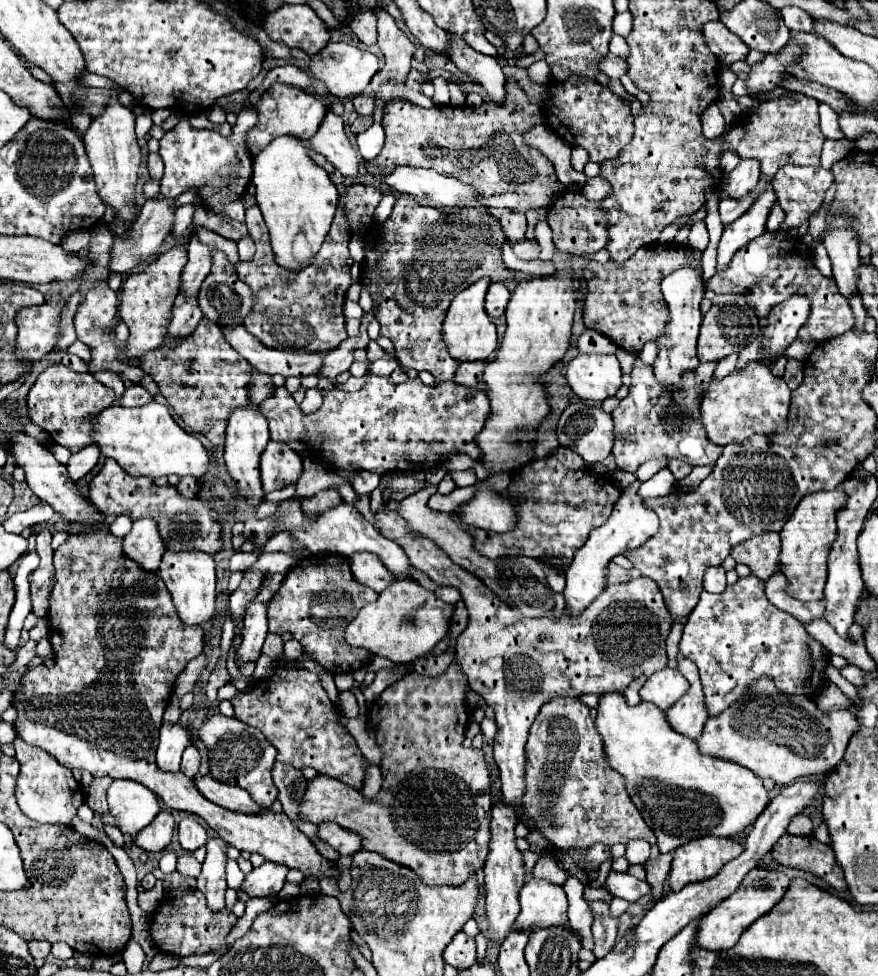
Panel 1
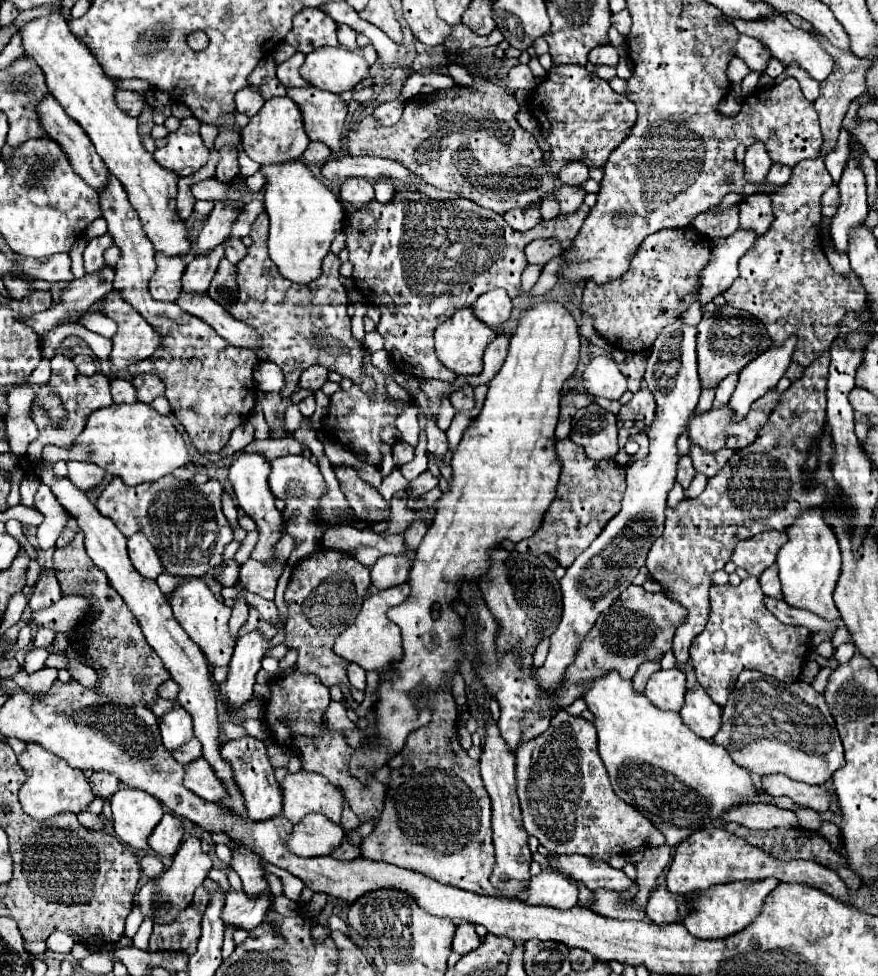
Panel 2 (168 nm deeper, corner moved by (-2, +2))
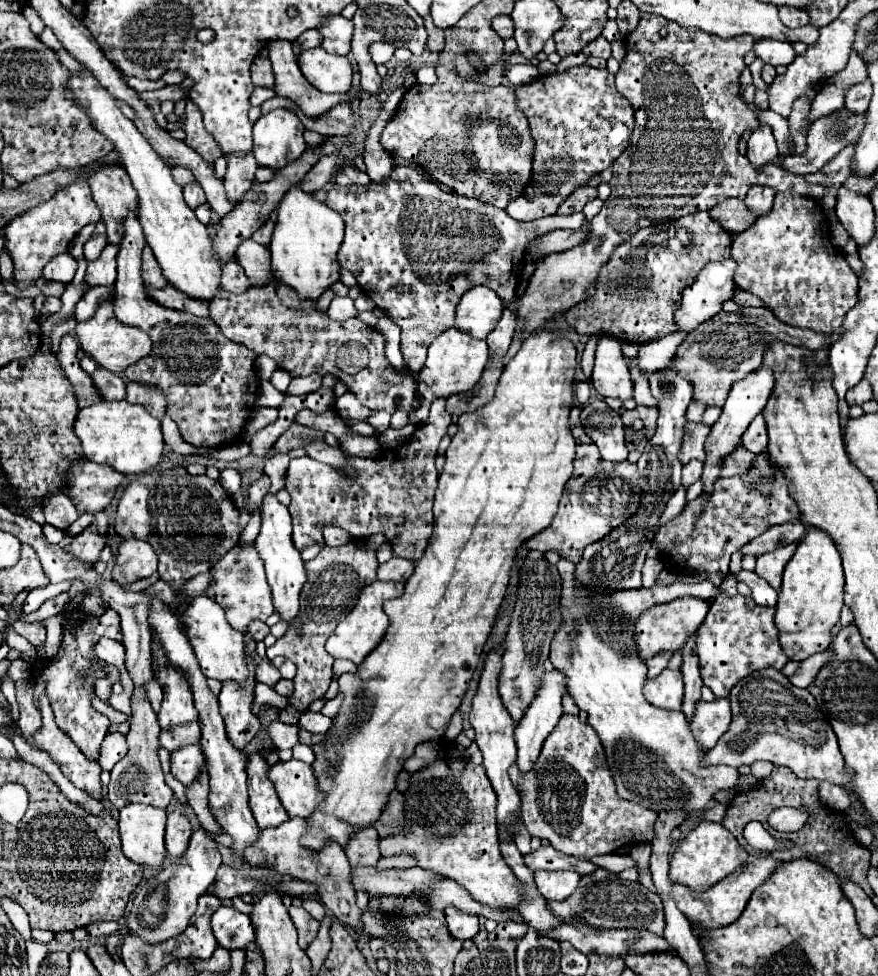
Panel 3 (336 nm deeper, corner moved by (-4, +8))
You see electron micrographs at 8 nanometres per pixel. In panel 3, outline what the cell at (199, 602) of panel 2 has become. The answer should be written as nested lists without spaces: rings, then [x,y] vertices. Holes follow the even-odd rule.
[[[196,596],[192,598],[188,610],[184,612],[184,624],[186,624],[186,636],[190,638],[190,644],[194,648],[194,654],[200,662],[202,674],[206,678],[214,678],[220,682],[246,682],[248,680],[248,664],[246,664],[246,654],[244,654],[244,634],[234,630],[226,618],[224,610],[212,602],[208,596]]]

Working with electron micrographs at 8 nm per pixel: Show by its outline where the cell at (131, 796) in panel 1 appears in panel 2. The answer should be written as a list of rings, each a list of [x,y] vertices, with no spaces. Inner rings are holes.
[[[120,788],[112,796],[110,804],[112,822],[118,838],[132,848],[150,850],[146,840],[164,814],[160,800],[156,800],[144,790]]]

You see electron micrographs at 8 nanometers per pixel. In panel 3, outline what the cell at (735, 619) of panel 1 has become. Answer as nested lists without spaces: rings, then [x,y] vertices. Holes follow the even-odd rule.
[[[718,594],[706,620],[698,628],[694,654],[700,660],[700,674],[704,684],[716,698],[724,698],[736,686],[738,680],[750,676],[754,670],[776,668],[782,670],[788,662],[778,642],[778,628],[774,626],[774,608],[754,604],[752,596],[726,596]]]

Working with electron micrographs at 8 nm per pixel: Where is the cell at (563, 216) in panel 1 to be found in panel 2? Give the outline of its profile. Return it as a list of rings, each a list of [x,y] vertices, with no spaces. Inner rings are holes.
[[[398,190],[398,192],[394,194],[394,198],[392,198],[388,204],[380,204],[380,202],[372,200],[370,204],[366,204],[366,206],[362,206],[362,208],[358,208],[358,210],[346,208],[344,232],[346,232],[346,238],[348,238],[348,240],[346,240],[346,248],[350,250],[350,262],[354,264],[352,278],[354,278],[356,286],[362,288],[364,300],[366,300],[368,304],[376,304],[376,306],[380,308],[380,312],[382,312],[382,318],[380,318],[380,324],[376,326],[376,330],[378,330],[380,336],[384,338],[384,348],[390,352],[392,362],[394,362],[394,368],[396,368],[398,372],[410,374],[410,376],[414,376],[414,378],[426,378],[426,380],[428,380],[428,378],[436,378],[436,380],[444,380],[444,382],[454,382],[454,380],[458,378],[458,374],[454,374],[452,370],[448,370],[448,368],[438,360],[436,350],[434,350],[434,330],[436,330],[438,324],[442,324],[444,320],[448,320],[448,318],[452,316],[452,312],[454,312],[454,306],[452,306],[454,300],[456,300],[456,304],[468,306],[468,304],[474,304],[476,298],[478,298],[480,294],[484,294],[484,292],[488,292],[488,290],[494,290],[494,288],[504,288],[504,290],[510,294],[510,298],[516,298],[516,296],[522,292],[522,280],[520,280],[520,278],[522,278],[522,272],[524,272],[524,268],[526,268],[524,246],[526,246],[528,242],[532,242],[532,240],[553,238],[562,245],[564,250],[568,250],[568,248],[572,246],[574,238],[578,236],[578,232],[580,232],[580,228],[582,228],[582,222],[584,222],[584,218],[588,216],[588,212],[590,212],[590,208],[588,208],[586,204],[582,204],[582,206],[580,206],[576,212],[572,212],[572,214],[566,214],[566,216],[560,214],[560,216],[556,216],[556,218],[552,218],[552,220],[540,222],[538,226],[534,226],[534,228],[528,230],[528,232],[516,232],[516,230],[512,230],[512,228],[506,224],[506,220],[504,220],[500,214],[496,214],[496,212],[492,212],[492,210],[486,210],[486,208],[480,208],[480,206],[474,204],[472,200],[466,200],[466,198],[456,198],[456,200],[412,198],[412,192],[410,192],[410,190]]]

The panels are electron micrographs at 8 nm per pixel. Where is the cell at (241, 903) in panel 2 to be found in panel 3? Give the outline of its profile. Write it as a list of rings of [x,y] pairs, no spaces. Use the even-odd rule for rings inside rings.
[[[220,906],[212,916],[212,932],[218,944],[226,950],[246,950],[254,942],[254,926],[248,914]]]

